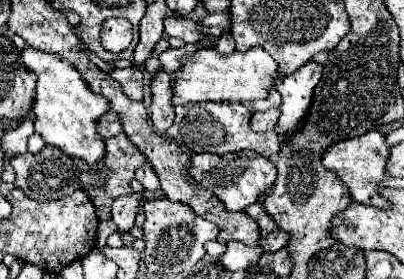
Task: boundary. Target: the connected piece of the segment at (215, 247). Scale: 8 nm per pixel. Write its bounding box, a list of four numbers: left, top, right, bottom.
[206,240,226,260]

